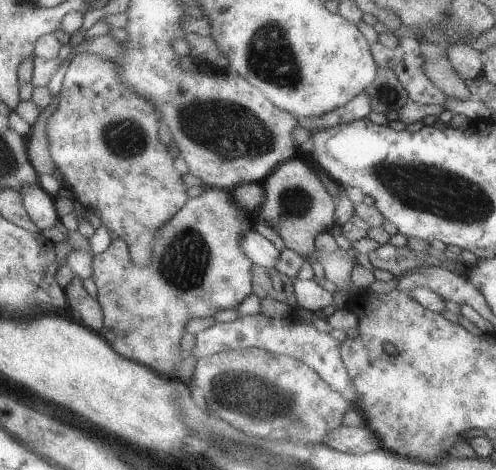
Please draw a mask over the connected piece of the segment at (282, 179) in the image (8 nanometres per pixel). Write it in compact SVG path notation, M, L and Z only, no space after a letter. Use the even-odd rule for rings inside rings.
M293 157L284 162L265 182L267 204L262 208L263 217L267 217L285 237L288 247L309 259L319 254L317 239L322 232L337 224L338 204L336 198L327 190L321 176L313 166L301 158Z

